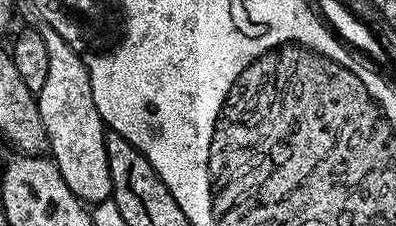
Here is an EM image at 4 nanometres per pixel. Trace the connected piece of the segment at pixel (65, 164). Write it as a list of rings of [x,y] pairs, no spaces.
[[[41,23],[39,30],[43,45],[47,45],[47,81],[35,94],[39,117],[43,117],[48,154],[56,163],[63,181],[67,181],[67,189],[71,189],[77,199],[86,205],[99,204],[112,196],[113,186],[105,144],[107,128],[99,109],[95,109],[89,71],[84,58],[71,49],[51,25]]]

